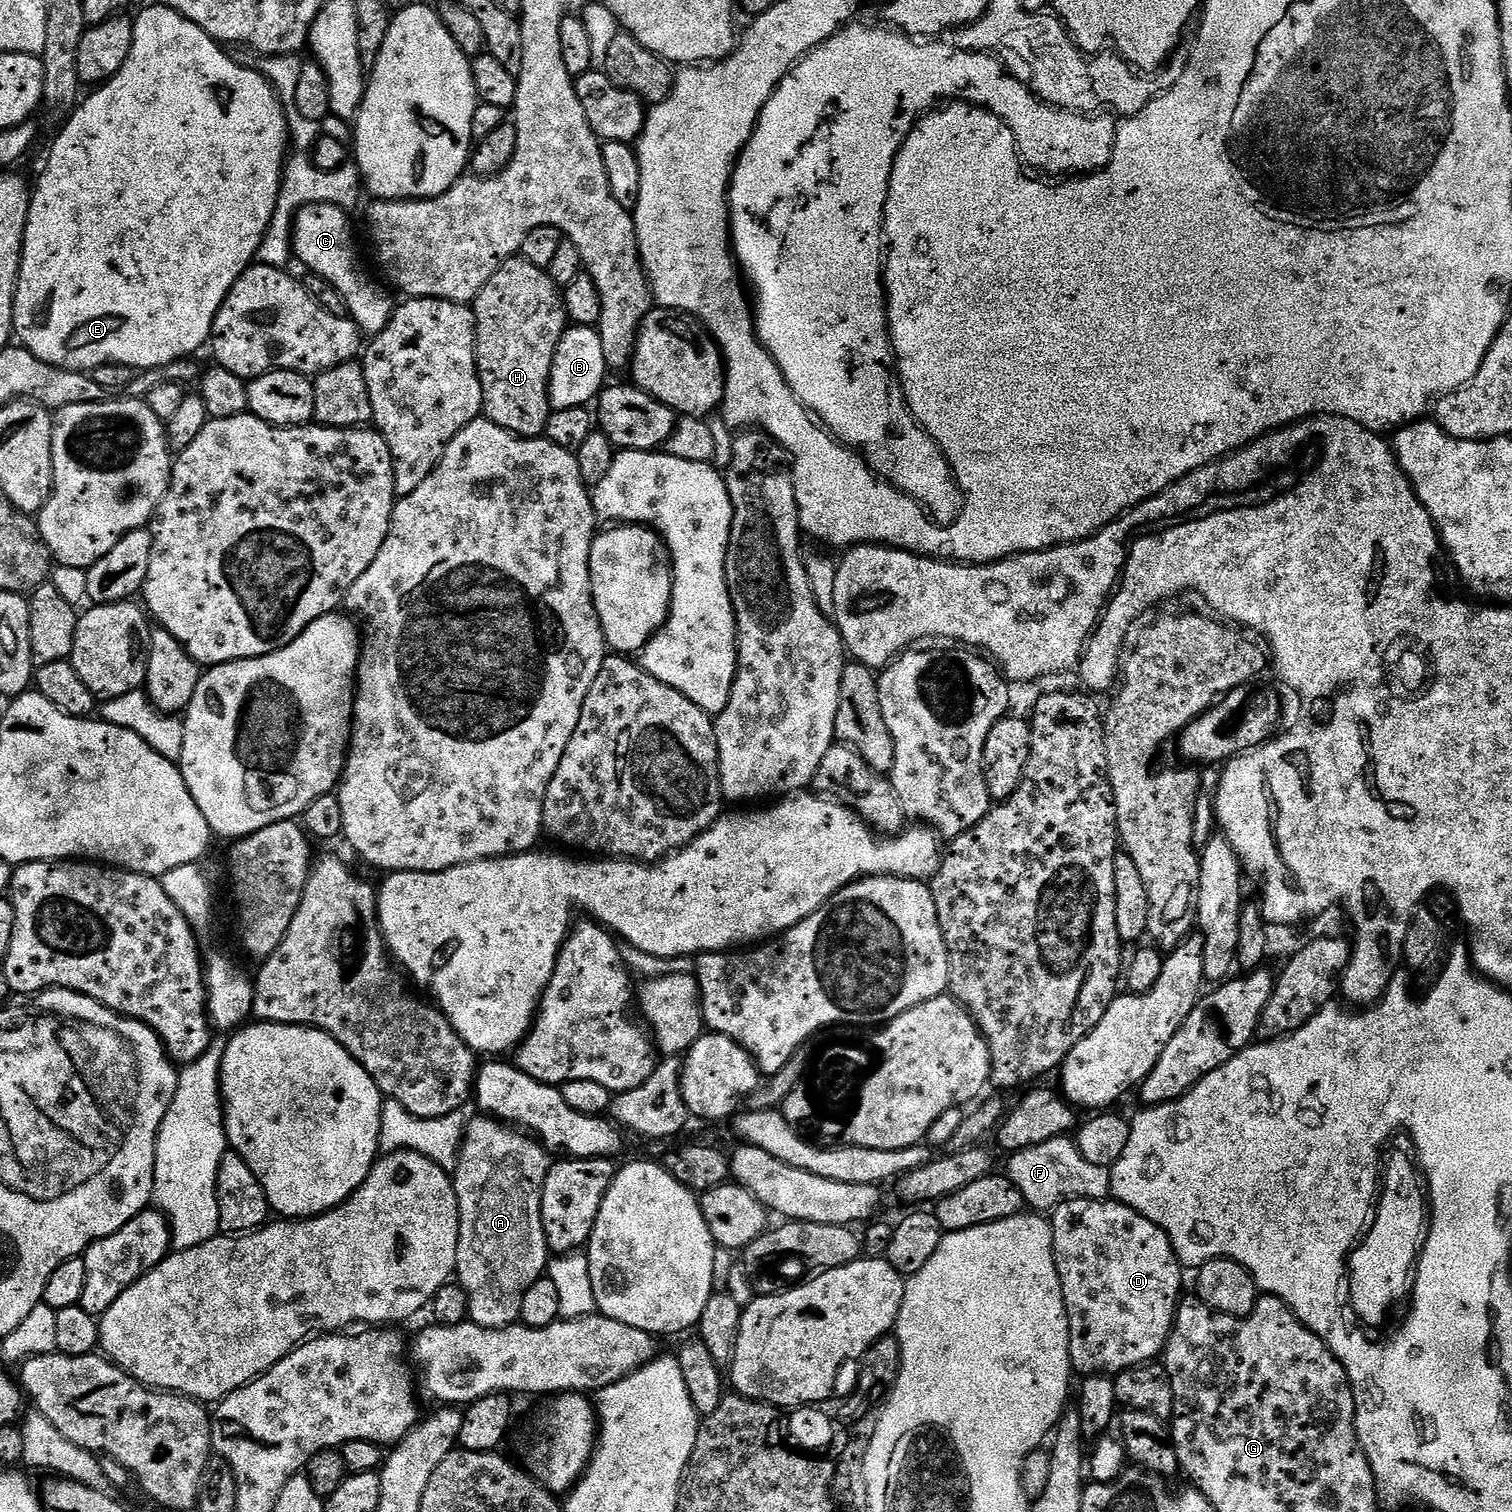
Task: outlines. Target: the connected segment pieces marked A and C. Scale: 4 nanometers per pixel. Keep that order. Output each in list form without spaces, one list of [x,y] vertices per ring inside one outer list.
[[[487,1114],[477,1117],[477,1120],[467,1121],[464,1143],[460,1145],[460,1160],[454,1173],[460,1211],[454,1276],[468,1295],[471,1323],[483,1328],[509,1328],[520,1320],[526,1290],[542,1279],[550,1263],[546,1234],[542,1230],[542,1186],[546,1182],[550,1156],[544,1145],[531,1135]]]
[[[318,204],[311,208],[303,208],[296,215],[296,226],[292,230],[292,246],[295,259],[297,261],[300,259],[309,268],[307,271],[311,275],[320,276],[326,282],[330,282],[338,290],[338,294],[342,294],[348,307],[348,316],[356,321],[365,337],[371,338],[377,336],[390,322],[394,311],[391,296],[393,293],[387,287],[384,289],[378,281],[372,280],[371,274],[364,269],[364,264],[360,261],[360,252],[352,241],[352,224],[348,221],[348,216],[349,213],[345,209],[333,204]]]

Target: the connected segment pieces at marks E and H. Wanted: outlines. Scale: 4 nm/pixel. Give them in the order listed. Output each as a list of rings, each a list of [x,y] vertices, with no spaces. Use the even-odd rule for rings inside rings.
[[[156,2],[156,4],[142,9],[137,16],[134,16],[134,46],[130,50],[130,58],[126,58],[122,70],[118,70],[118,74],[114,74],[109,80],[99,85],[93,91],[96,93],[89,100],[87,97],[77,107],[76,111],[67,117],[68,125],[57,134],[56,141],[53,142],[52,149],[48,152],[48,165],[45,166],[44,173],[40,176],[40,181],[35,181],[34,184],[32,201],[30,202],[30,214],[28,215],[26,234],[24,235],[24,253],[22,254],[22,262],[20,263],[20,281],[16,287],[16,301],[14,302],[15,339],[23,347],[28,348],[30,354],[42,358],[42,362],[46,362],[50,366],[58,366],[66,370],[86,373],[91,373],[92,369],[103,364],[121,364],[122,366],[130,366],[137,370],[147,370],[149,368],[164,368],[168,364],[173,364],[175,360],[191,357],[193,354],[196,354],[192,352],[198,351],[203,344],[205,347],[209,343],[212,334],[212,323],[222,306],[222,302],[226,298],[226,294],[230,294],[234,282],[238,282],[240,275],[247,268],[252,267],[258,250],[264,241],[266,230],[274,218],[274,206],[278,202],[280,189],[284,183],[284,165],[286,157],[290,152],[288,115],[284,112],[284,104],[280,101],[280,95],[276,93],[276,89],[273,88],[272,83],[259,70],[255,67],[247,68],[246,65],[239,64],[234,57],[227,56],[224,52],[227,51],[217,44],[216,41],[211,40],[194,22],[190,22],[185,16],[178,14],[174,9],[167,8],[162,2]]]
[[[517,254],[495,272],[490,282],[486,282],[475,298],[474,311],[476,369],[482,382],[483,419],[502,426],[502,430],[510,430],[516,436],[543,437],[546,422],[554,410],[548,397],[554,350],[558,350],[558,342],[570,324],[561,288],[548,277],[545,269],[526,262],[523,256]]]

